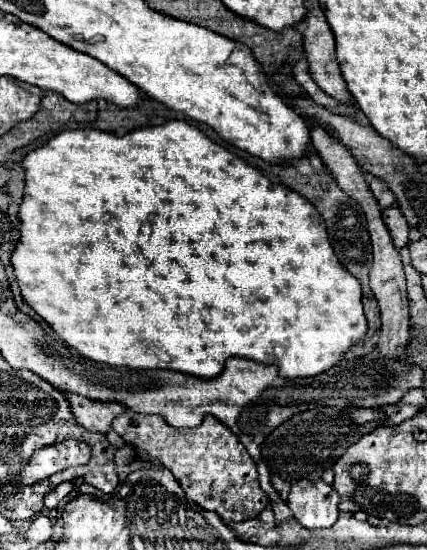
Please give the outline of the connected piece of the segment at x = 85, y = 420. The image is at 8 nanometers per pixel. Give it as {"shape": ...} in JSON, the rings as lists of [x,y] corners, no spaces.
{"shape":[[[64,394],[64,396],[70,402],[76,422],[88,430],[106,432],[114,416],[124,412],[124,406],[118,402],[100,402],[100,400],[92,400],[78,394]]]}

